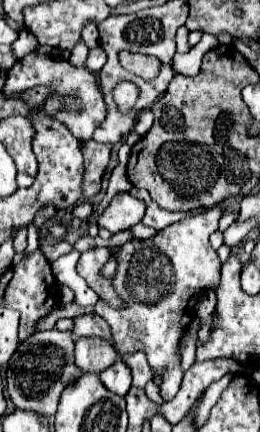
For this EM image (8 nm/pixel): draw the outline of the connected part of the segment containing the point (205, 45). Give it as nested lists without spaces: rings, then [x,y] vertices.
[[[204,34],[202,40],[190,48],[186,54],[174,54],[174,60],[172,60],[172,66],[176,72],[182,72],[186,76],[194,76],[198,74],[200,70],[200,64],[202,64],[202,56],[212,50],[214,46],[218,46],[218,38],[212,36],[212,34]]]

